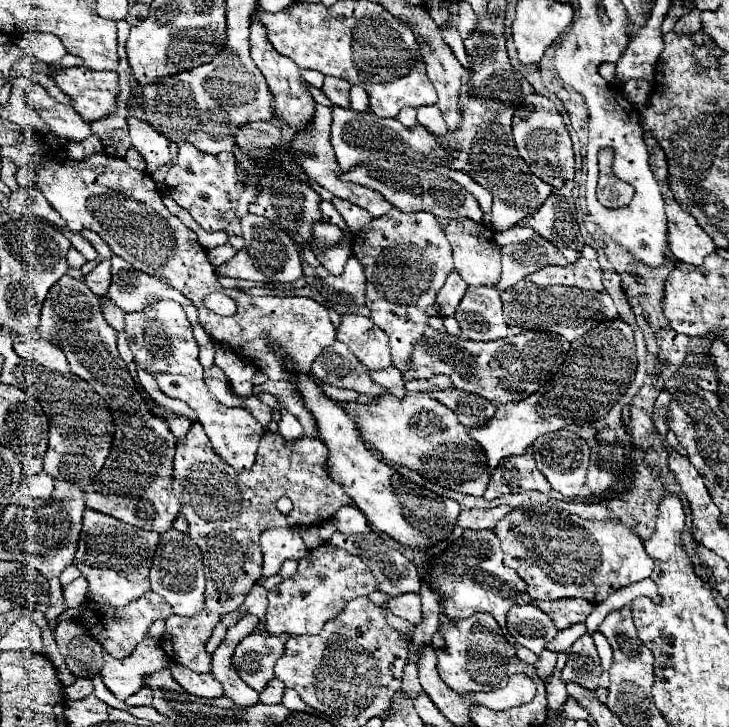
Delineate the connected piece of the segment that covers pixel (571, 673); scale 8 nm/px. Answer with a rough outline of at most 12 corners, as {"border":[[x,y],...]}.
{"border":[[591,635],[569,649],[561,681],[575,681],[589,691],[603,673]]}

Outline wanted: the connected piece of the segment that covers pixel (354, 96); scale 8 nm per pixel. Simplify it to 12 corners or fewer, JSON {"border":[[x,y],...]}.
{"border":[[357,85],[351,87],[351,107],[365,111],[367,93]]}

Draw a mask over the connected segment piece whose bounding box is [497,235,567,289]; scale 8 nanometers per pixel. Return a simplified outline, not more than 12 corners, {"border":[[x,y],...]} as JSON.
{"border":[[545,237],[501,247],[507,289],[541,267],[567,265]]}

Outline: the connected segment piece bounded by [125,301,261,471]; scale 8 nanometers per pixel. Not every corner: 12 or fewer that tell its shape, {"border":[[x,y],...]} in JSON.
{"border":[[159,301],[125,317],[135,361],[183,399],[213,449],[251,469],[261,423],[203,383],[183,307]]}

